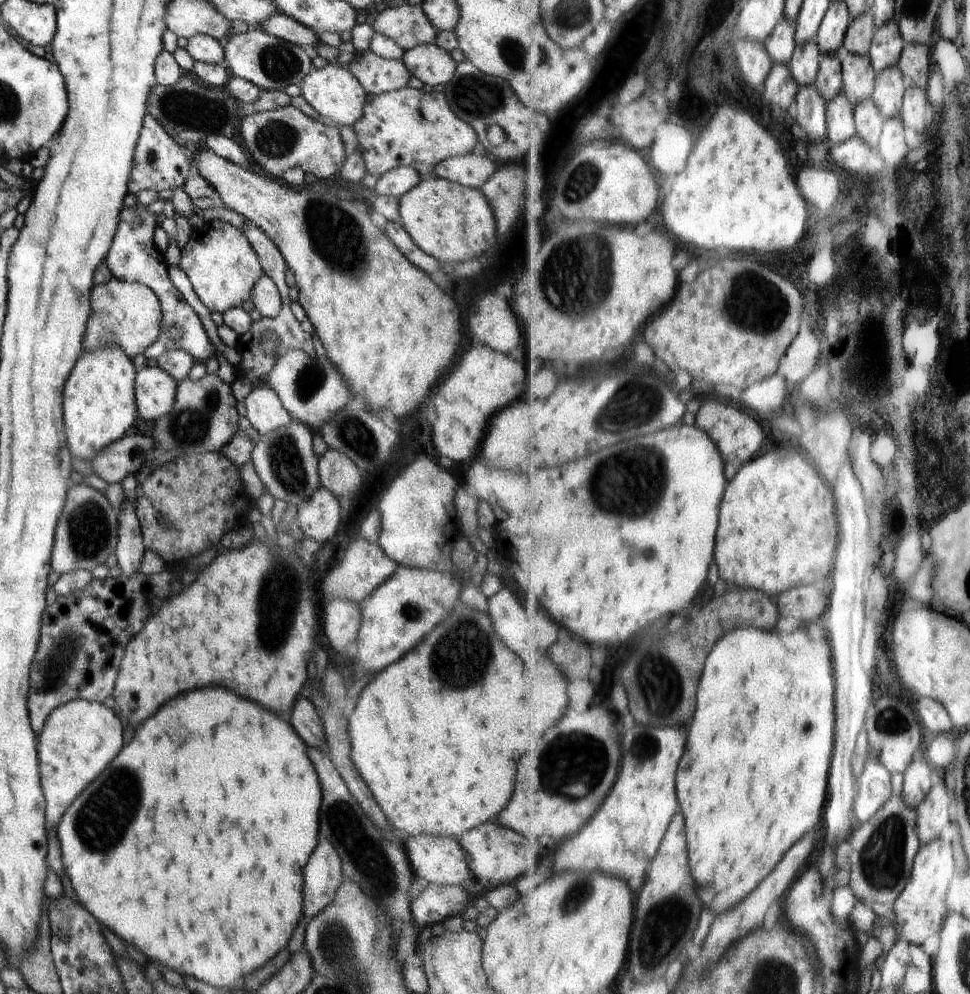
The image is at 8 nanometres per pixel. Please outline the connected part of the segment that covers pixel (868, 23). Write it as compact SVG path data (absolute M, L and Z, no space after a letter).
M868 10L862 16L851 16L852 26L846 34L846 47L852 54L870 56L877 28L874 10Z

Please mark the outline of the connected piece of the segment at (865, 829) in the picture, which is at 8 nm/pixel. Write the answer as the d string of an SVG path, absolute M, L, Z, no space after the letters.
M902 795L892 797L870 822L860 823L850 842L851 887L867 906L894 906L911 881L916 857L923 849L919 835L919 811L908 806Z

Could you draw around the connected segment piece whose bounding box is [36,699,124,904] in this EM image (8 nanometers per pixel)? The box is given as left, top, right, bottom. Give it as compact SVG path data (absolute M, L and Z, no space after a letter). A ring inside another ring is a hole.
M84 699L71 700L52 710L37 739L40 784L45 798L47 865L60 876L66 896L78 904L78 897L63 870L59 842L56 842L58 822L70 804L103 772L123 746L122 720L102 703Z

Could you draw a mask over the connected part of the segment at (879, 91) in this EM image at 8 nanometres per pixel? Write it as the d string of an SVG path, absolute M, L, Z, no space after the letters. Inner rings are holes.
M900 67L888 68L877 76L875 99L882 108L885 122L896 120L902 114L904 94L907 93L909 82Z

